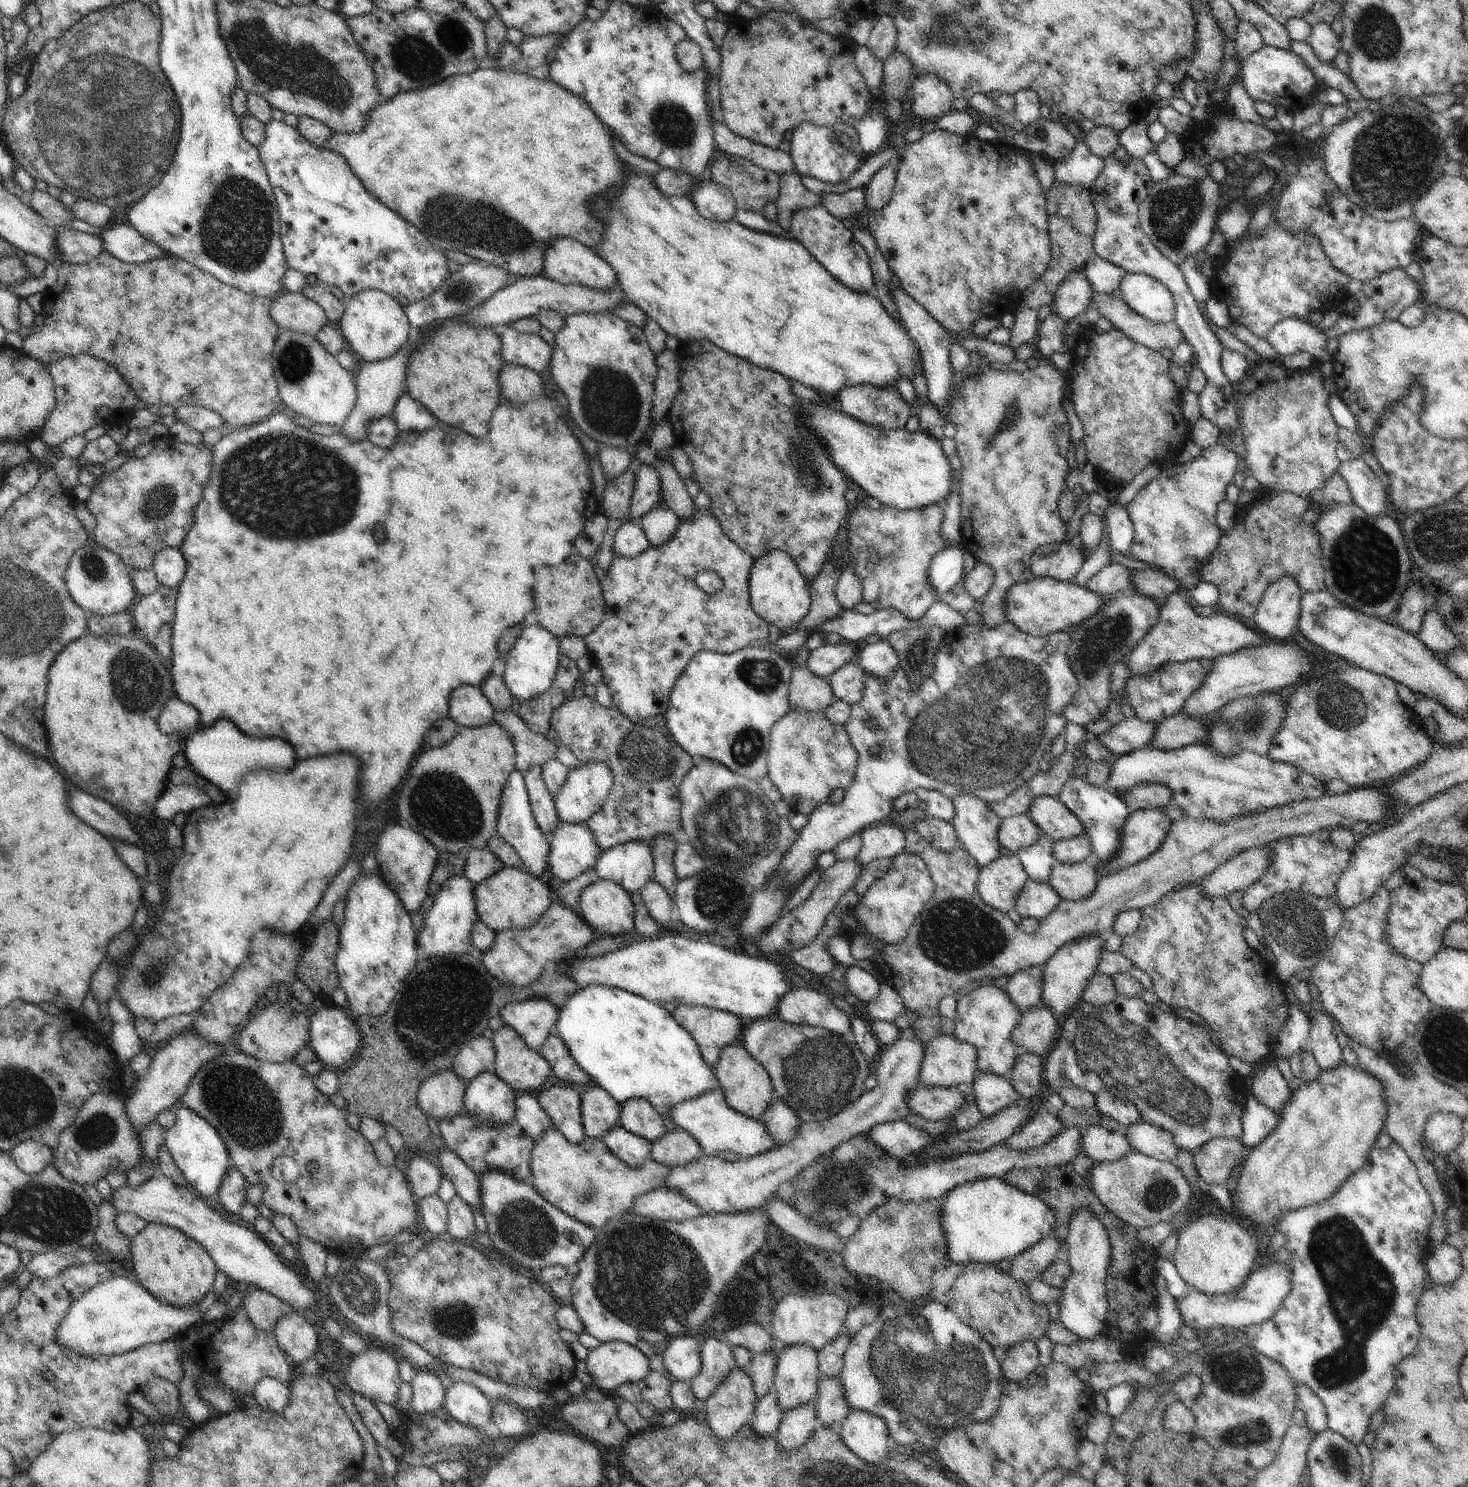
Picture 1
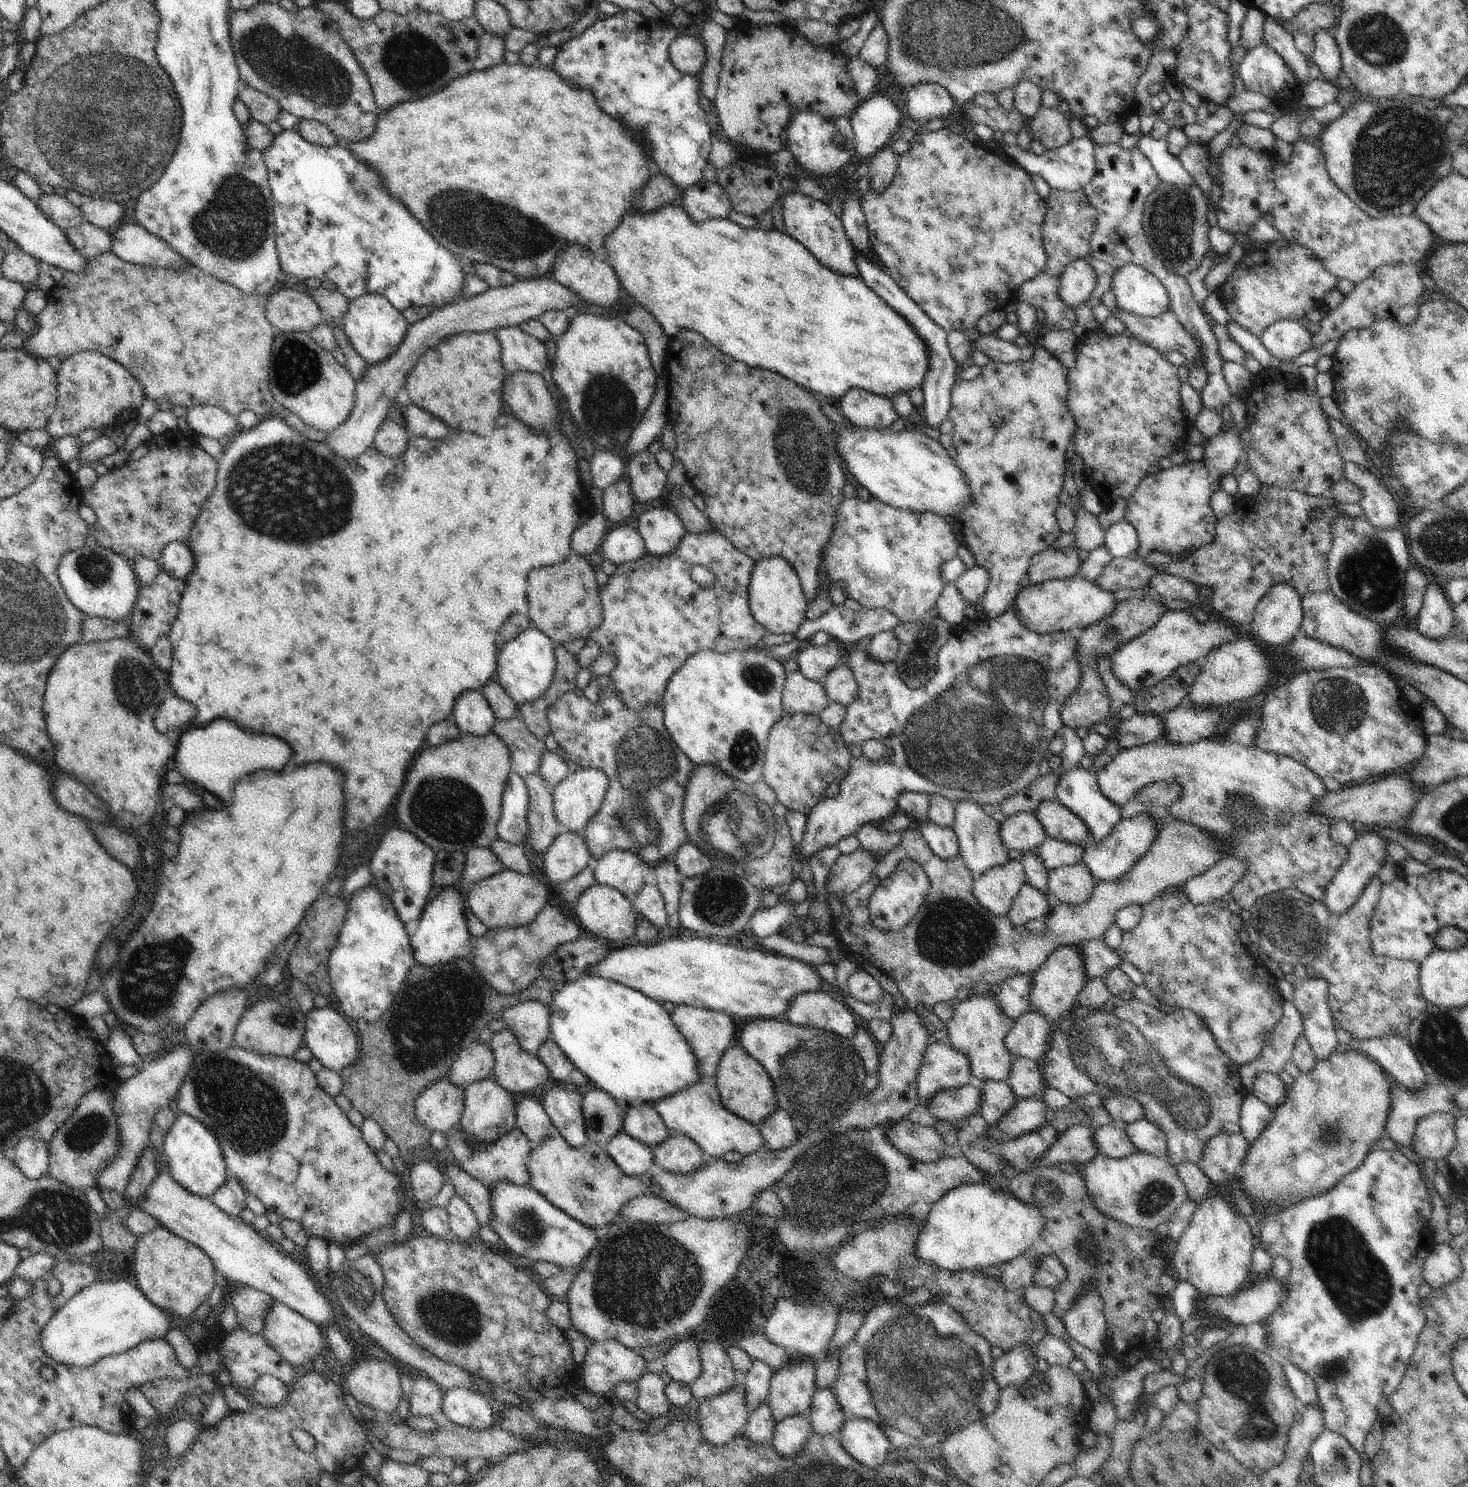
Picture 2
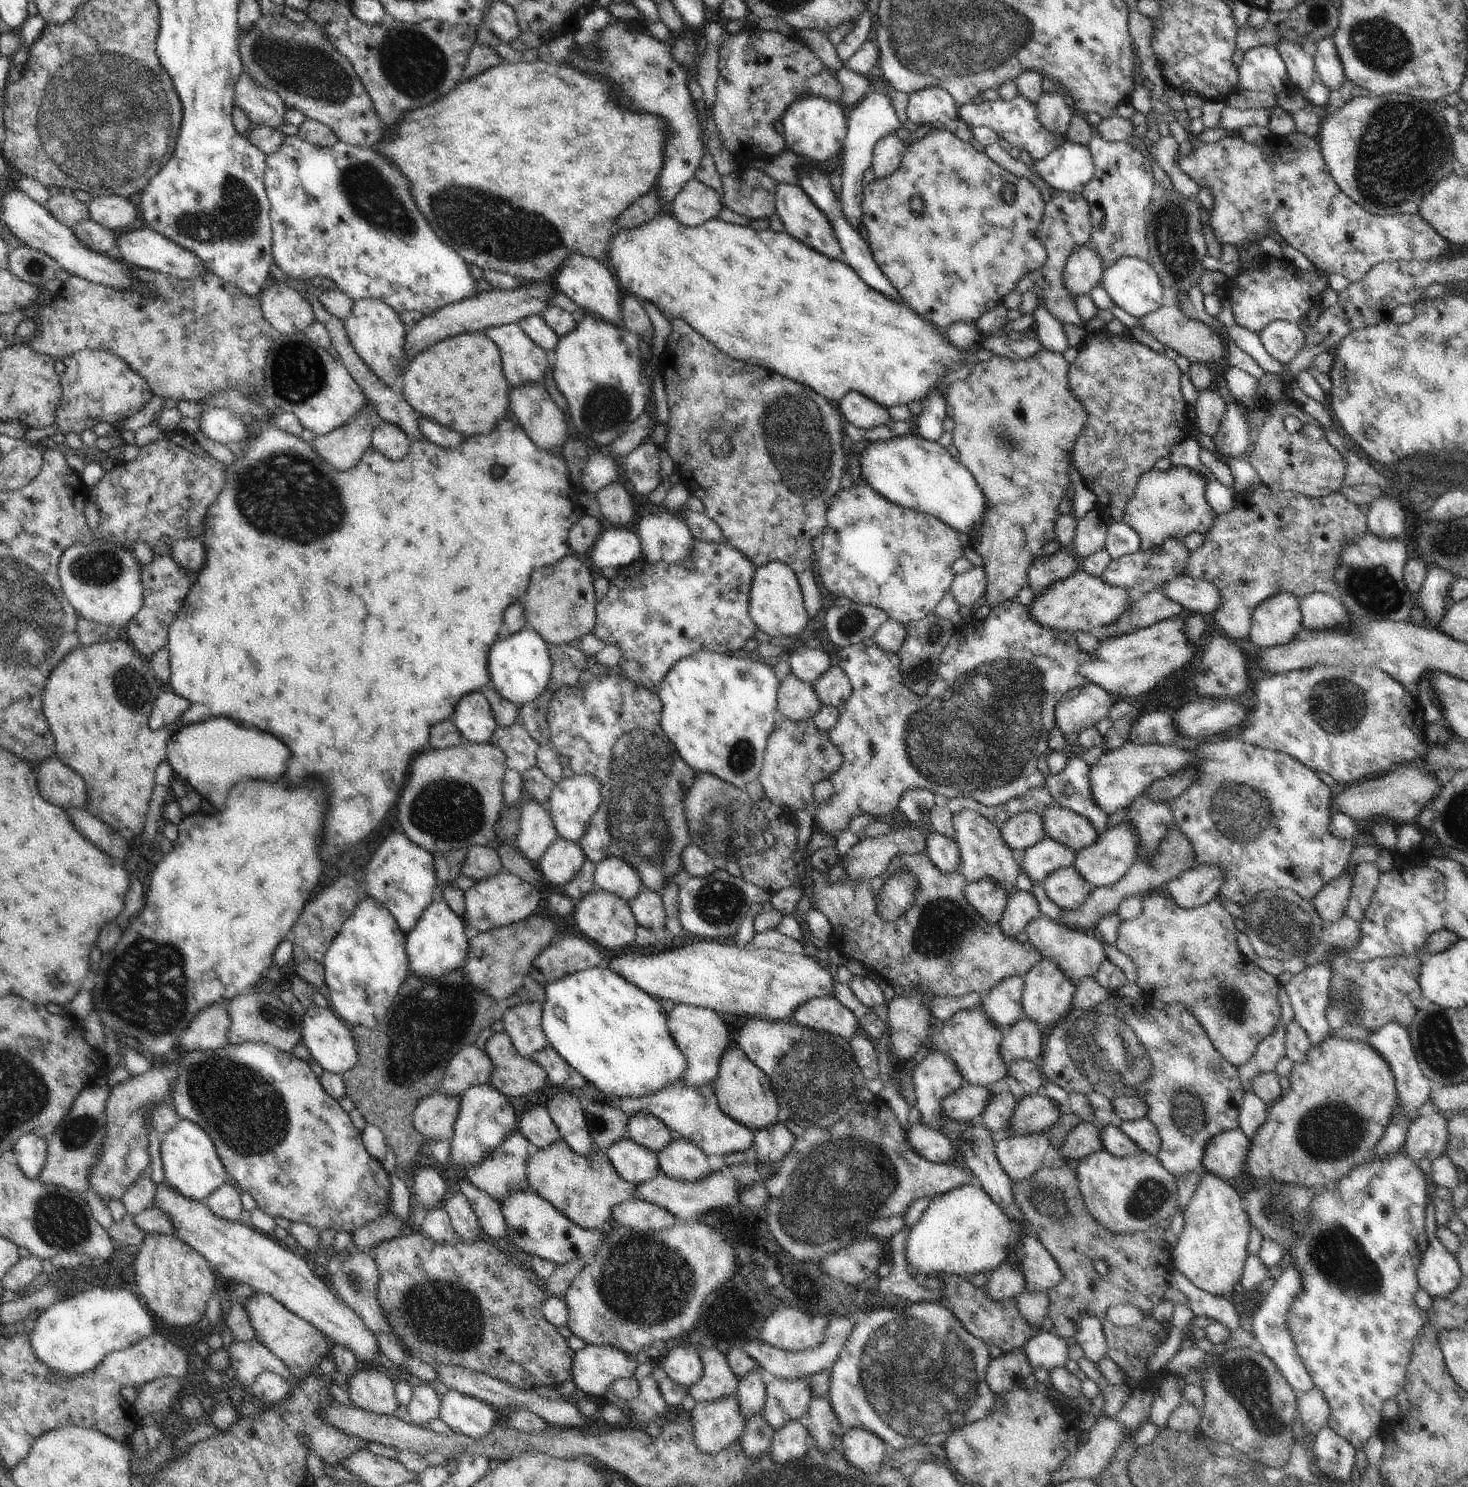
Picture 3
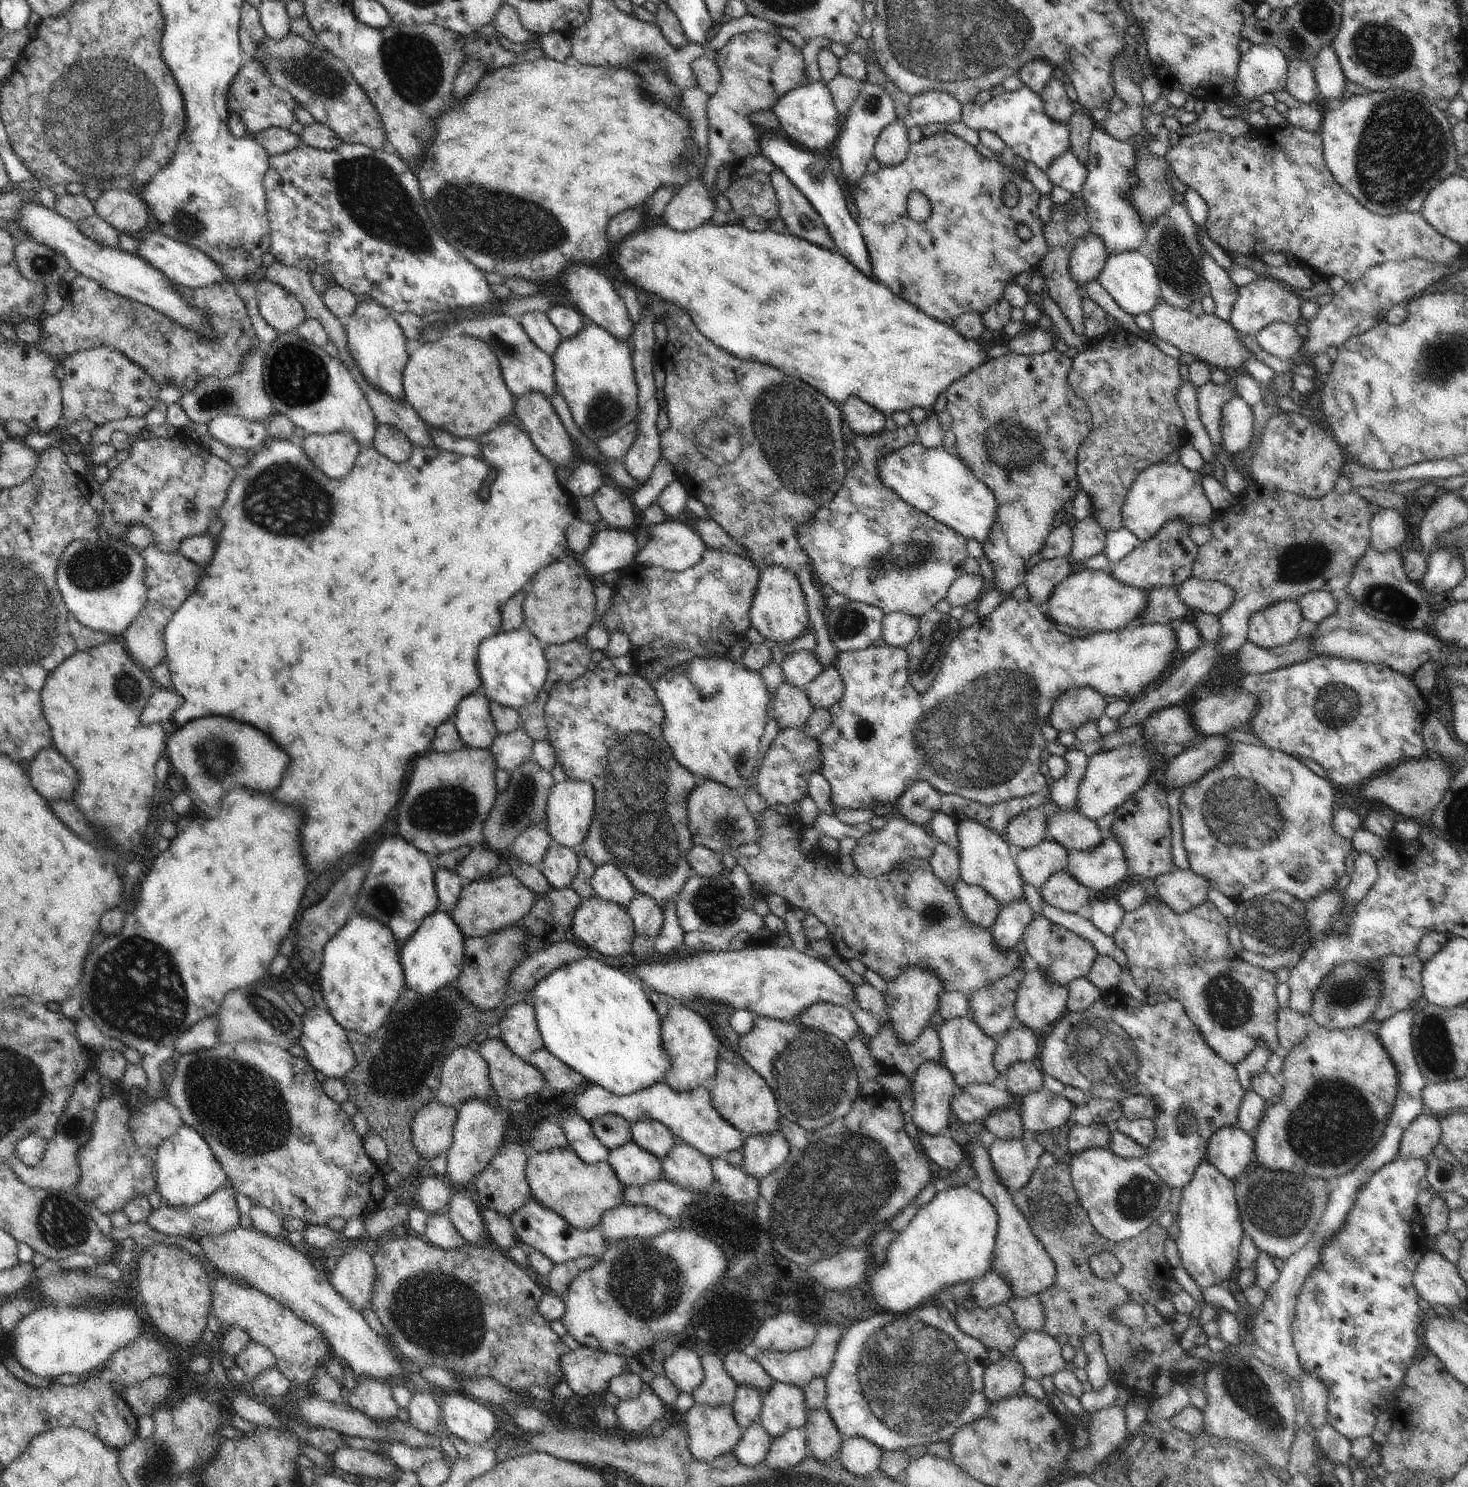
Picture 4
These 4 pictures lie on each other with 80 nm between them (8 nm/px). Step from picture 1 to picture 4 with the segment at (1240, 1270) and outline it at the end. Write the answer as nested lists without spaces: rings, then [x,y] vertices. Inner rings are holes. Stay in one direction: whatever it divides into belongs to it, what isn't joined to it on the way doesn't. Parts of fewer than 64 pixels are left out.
[[[1204,1159],[1184,1188],[1178,1212],[1179,1234],[1175,1240],[1182,1268],[1202,1288],[1230,1282],[1238,1266],[1238,1250],[1245,1230],[1239,1213],[1235,1181],[1227,1179]]]

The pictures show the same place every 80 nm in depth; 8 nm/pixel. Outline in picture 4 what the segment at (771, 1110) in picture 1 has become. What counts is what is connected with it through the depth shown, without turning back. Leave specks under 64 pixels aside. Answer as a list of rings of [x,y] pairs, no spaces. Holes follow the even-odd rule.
[[[780,1130],[748,1137],[741,1150],[744,1155],[741,1168],[747,1175],[762,1180],[787,1159],[790,1149],[788,1139]]]

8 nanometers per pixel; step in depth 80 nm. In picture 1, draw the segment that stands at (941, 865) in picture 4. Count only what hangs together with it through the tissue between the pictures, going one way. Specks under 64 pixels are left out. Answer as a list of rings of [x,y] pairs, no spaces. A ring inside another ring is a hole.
[[[926,815],[914,824],[916,832],[931,845],[942,852],[951,851],[960,846],[955,828],[951,822]]]

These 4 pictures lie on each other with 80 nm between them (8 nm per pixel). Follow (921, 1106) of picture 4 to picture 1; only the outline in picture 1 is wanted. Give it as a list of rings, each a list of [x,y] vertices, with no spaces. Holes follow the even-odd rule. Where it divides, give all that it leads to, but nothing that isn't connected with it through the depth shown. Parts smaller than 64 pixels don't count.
[[[940,1033],[925,1045],[918,1081],[920,1086],[955,1087],[972,1083],[977,1073],[977,1048],[972,1043],[961,1041],[954,1033]]]

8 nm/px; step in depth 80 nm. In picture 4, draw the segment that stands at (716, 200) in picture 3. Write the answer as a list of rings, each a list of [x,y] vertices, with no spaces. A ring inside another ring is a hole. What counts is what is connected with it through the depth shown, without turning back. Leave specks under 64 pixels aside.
[[[692,175],[665,206],[663,215],[668,227],[693,231],[708,223],[717,210],[715,199],[700,176]]]

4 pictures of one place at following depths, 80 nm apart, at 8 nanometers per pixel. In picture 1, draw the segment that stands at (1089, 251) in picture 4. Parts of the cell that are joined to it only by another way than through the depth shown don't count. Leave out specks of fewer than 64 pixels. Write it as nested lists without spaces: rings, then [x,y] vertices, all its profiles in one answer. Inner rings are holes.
[[[1084,269],[1072,271],[1059,286],[1051,304],[1052,312],[1063,321],[1078,323],[1091,304],[1093,288],[1084,273]]]

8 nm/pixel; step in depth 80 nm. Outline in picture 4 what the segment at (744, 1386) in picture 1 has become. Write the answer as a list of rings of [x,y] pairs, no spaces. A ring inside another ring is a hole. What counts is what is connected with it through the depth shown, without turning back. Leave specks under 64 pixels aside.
[[[699,1405],[687,1412],[688,1446],[694,1459],[712,1462],[719,1456],[735,1450],[743,1435],[736,1422],[733,1405]]]

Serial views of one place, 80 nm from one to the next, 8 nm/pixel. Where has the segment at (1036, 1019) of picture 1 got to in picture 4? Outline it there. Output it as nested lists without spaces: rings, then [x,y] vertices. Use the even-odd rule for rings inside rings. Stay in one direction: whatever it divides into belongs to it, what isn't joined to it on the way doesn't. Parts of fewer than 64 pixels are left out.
[[[1022,1024],[1014,1025],[999,1038],[993,1063],[1000,1074],[1018,1061],[1036,1061],[1038,1055],[1038,1038],[1031,1028]]]

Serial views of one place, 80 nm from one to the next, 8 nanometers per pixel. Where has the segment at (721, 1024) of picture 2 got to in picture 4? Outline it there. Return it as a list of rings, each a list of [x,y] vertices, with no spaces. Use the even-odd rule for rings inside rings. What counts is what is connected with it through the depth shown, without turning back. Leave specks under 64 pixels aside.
[[[684,1005],[671,1007],[661,1026],[661,1039],[663,1047],[673,1060],[663,1081],[680,1092],[691,1091],[713,1082],[717,1073],[717,1058],[723,1050],[722,1042],[703,1014]]]

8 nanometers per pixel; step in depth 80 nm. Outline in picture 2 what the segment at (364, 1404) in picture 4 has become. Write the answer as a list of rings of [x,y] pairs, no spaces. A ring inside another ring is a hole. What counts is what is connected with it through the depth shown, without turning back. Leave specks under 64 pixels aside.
[[[366,1358],[351,1364],[343,1383],[357,1402],[369,1404],[381,1416],[394,1413],[402,1396],[401,1374],[388,1360]]]

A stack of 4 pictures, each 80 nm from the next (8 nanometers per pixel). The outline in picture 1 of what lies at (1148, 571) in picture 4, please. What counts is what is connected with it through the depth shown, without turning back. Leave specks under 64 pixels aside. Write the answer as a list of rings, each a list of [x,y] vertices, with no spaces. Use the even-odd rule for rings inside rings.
[[[1110,562],[1093,575],[1084,587],[1106,600],[1106,596],[1114,597],[1124,590],[1131,591],[1131,572],[1120,564]]]

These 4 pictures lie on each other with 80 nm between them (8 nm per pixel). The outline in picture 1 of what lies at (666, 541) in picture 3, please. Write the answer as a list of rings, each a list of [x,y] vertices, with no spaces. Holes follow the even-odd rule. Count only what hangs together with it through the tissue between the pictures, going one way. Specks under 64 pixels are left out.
[[[655,506],[647,515],[639,520],[651,545],[661,545],[676,532],[680,519],[672,510],[664,510]]]

